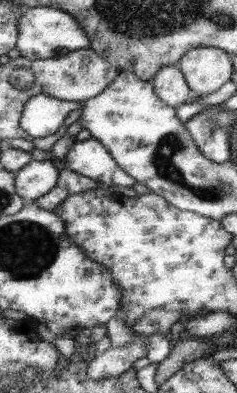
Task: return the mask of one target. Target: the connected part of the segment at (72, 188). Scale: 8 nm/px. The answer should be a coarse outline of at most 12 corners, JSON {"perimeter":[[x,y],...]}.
{"perimeter":[[64,168],[57,186],[35,202],[51,212],[99,181]]}

